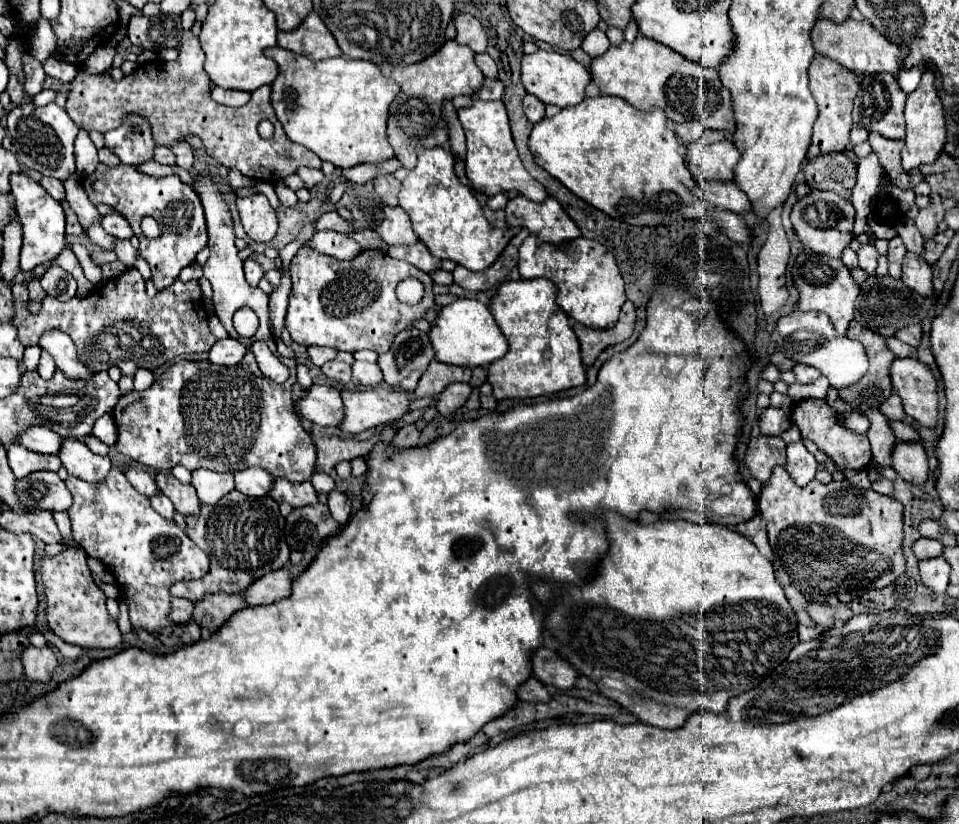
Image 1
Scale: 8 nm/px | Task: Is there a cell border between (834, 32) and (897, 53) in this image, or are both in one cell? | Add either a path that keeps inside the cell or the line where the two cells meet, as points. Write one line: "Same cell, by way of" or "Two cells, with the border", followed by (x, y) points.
Same cell, by way of (866, 47)

